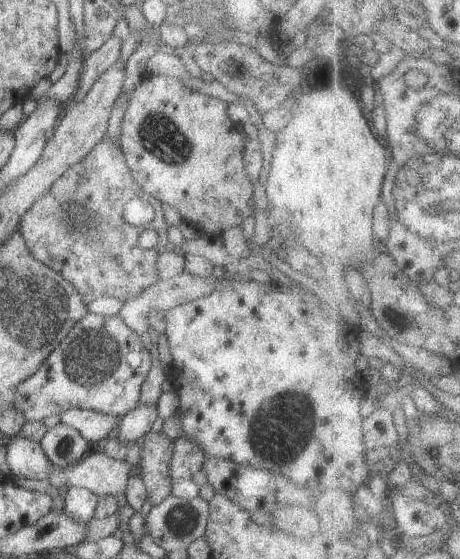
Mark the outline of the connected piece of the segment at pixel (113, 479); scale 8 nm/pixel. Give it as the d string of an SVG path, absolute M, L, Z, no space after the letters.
M95 448L65 468L51 468L49 481L55 488L79 486L91 490L98 497L116 497L125 496L129 480L135 478L135 475L136 471L131 464L115 460Z

